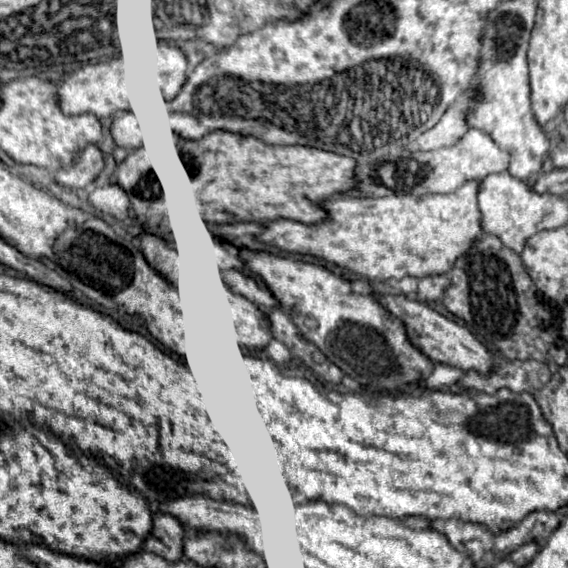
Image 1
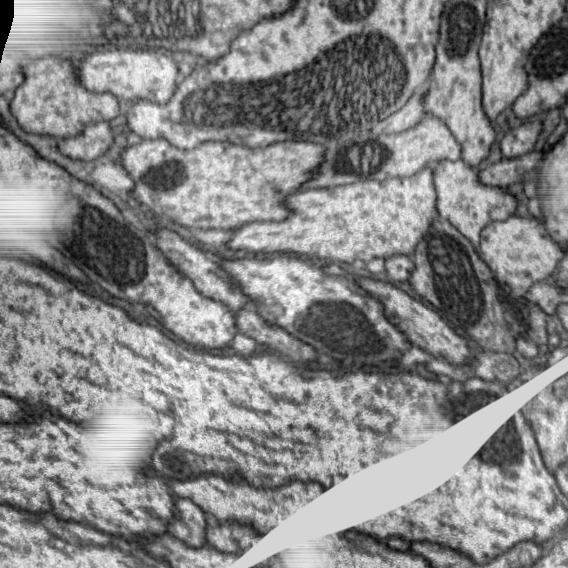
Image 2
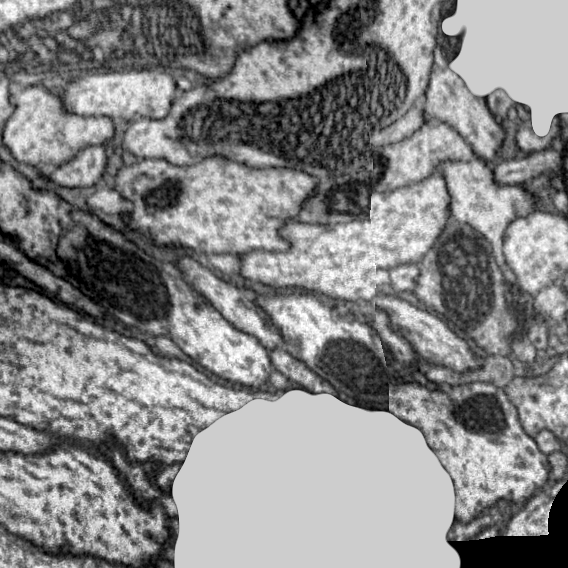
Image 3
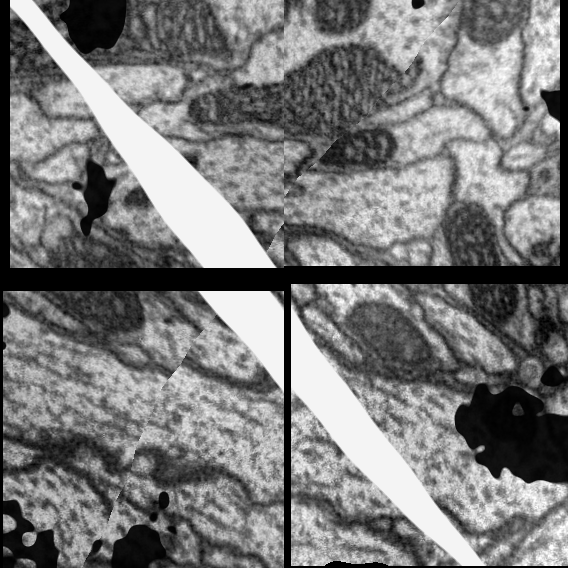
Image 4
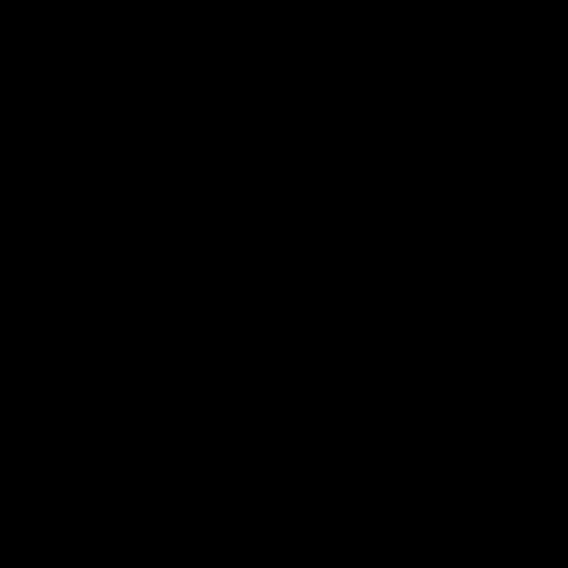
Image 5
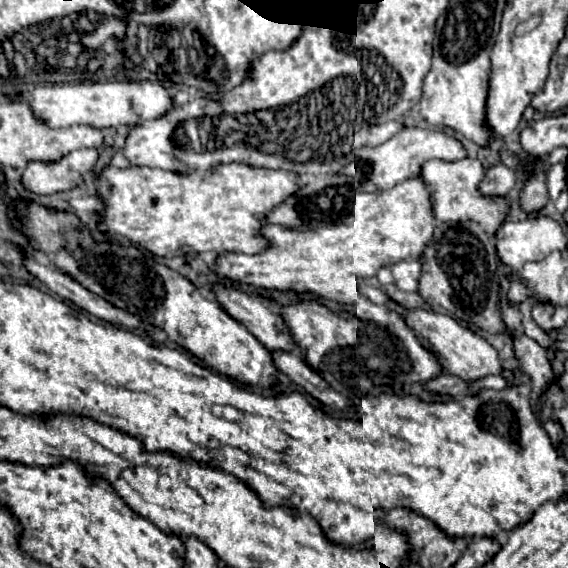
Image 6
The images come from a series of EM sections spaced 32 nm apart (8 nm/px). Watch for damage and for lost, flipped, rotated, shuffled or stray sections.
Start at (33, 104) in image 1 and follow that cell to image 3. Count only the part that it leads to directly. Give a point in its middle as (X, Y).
(41, 132)

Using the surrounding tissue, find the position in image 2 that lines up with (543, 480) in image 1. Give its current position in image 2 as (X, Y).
(530, 507)

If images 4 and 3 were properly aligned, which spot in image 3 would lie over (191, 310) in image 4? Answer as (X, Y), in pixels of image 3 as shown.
(217, 294)

